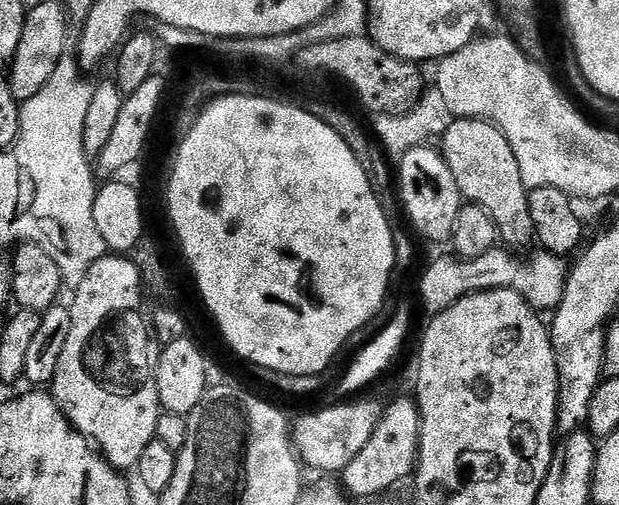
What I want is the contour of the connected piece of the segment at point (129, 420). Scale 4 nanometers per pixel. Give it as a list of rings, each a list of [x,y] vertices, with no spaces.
[[[106,256],[100,258],[94,266],[89,269],[87,276],[83,276],[81,283],[76,286],[73,298],[73,306],[68,307],[71,316],[71,333],[67,336],[67,344],[63,348],[63,356],[59,356],[59,368],[55,368],[55,376],[51,383],[51,393],[57,405],[61,407],[65,417],[68,418],[79,433],[89,439],[90,443],[103,455],[106,462],[118,472],[132,471],[143,456],[143,451],[147,448],[147,444],[155,441],[157,436],[157,425],[162,416],[161,401],[159,400],[159,392],[157,391],[157,375],[155,373],[155,362],[151,357],[149,359],[149,338],[151,342],[151,326],[141,315],[141,294],[143,295],[143,283],[141,274],[137,270],[137,266],[125,256]]]

